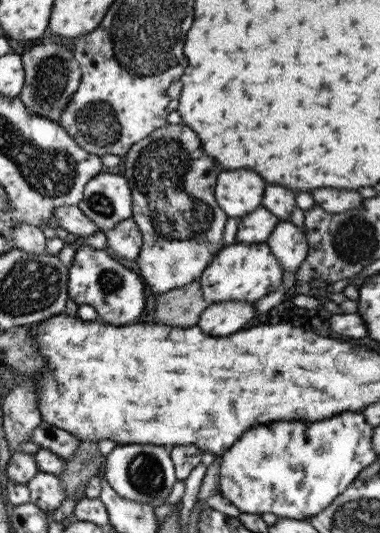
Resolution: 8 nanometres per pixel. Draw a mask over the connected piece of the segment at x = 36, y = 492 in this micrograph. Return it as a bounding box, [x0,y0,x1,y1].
[27,472,64,514]

